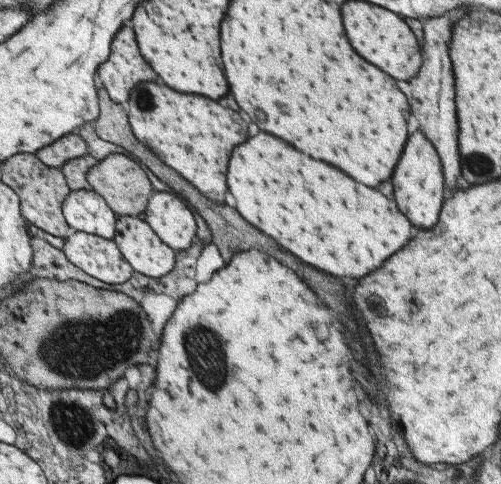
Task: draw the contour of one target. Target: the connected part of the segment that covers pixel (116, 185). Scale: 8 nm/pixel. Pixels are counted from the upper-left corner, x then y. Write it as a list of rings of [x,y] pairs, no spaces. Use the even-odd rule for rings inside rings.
[[[109,153],[88,172],[88,179],[91,183],[91,190],[102,195],[109,204],[111,210],[120,216],[132,216],[141,214],[146,209],[147,201],[151,196],[151,184],[145,176],[145,172],[139,168],[137,160],[129,160],[128,154]]]

